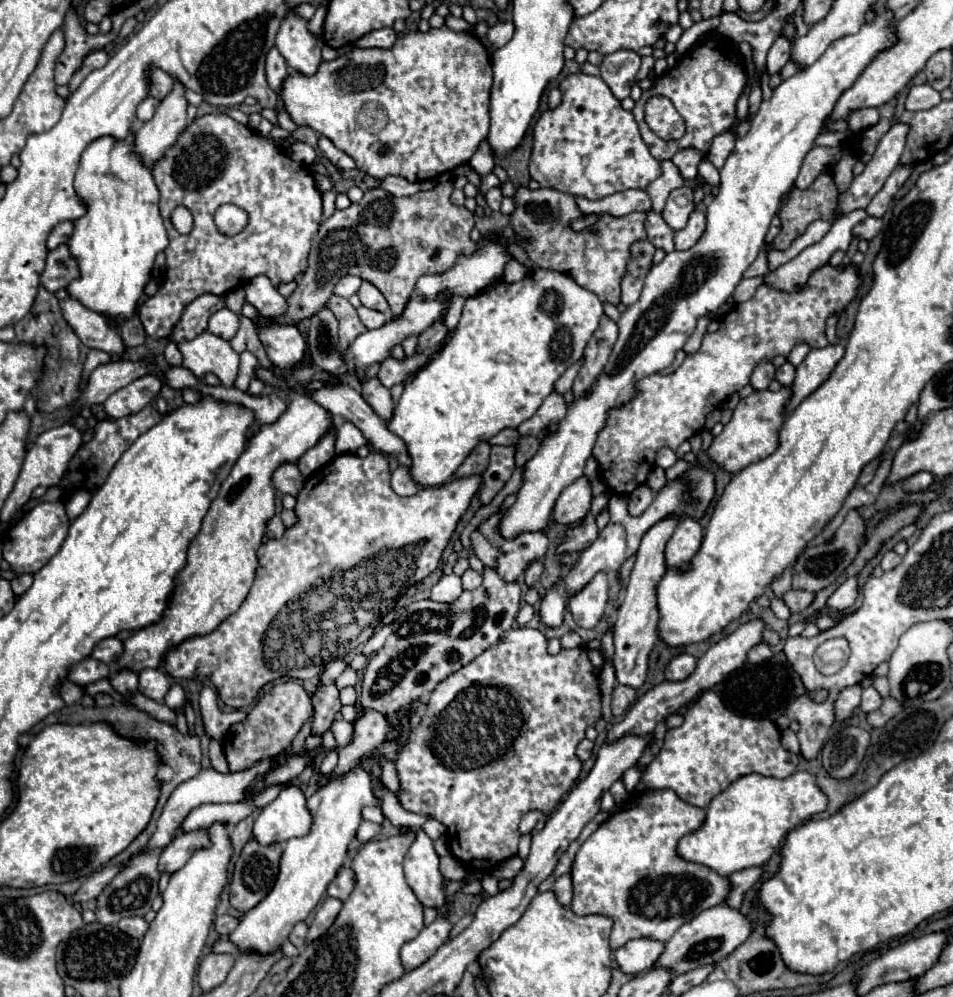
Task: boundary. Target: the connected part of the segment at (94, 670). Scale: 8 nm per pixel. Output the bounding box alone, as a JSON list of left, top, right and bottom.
[68,658,110,686]

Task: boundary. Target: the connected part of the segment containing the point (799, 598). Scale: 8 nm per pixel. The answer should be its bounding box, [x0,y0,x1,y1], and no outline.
[784,590,814,614]

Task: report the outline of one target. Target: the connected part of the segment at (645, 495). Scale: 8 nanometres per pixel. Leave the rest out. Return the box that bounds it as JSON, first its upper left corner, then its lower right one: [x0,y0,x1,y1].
[628,484,654,516]

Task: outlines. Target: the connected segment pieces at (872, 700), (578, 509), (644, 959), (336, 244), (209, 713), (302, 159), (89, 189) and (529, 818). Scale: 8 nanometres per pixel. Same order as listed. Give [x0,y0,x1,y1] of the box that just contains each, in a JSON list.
[[860,686,882,712],[552,476,592,526],[614,940,664,974],[274,180,480,324],[200,686,246,742],[290,142,316,166],[68,132,168,322],[520,812,546,836]]

